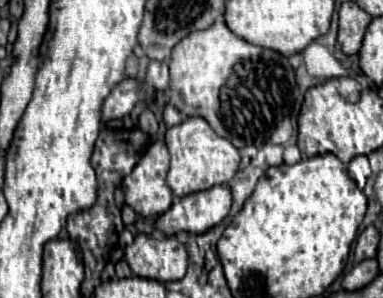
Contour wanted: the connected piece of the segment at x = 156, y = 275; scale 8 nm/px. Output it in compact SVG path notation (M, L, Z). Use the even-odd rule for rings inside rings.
M138 234L124 250L124 260L136 276L158 282L180 280L188 268L188 252L174 236L154 238Z

